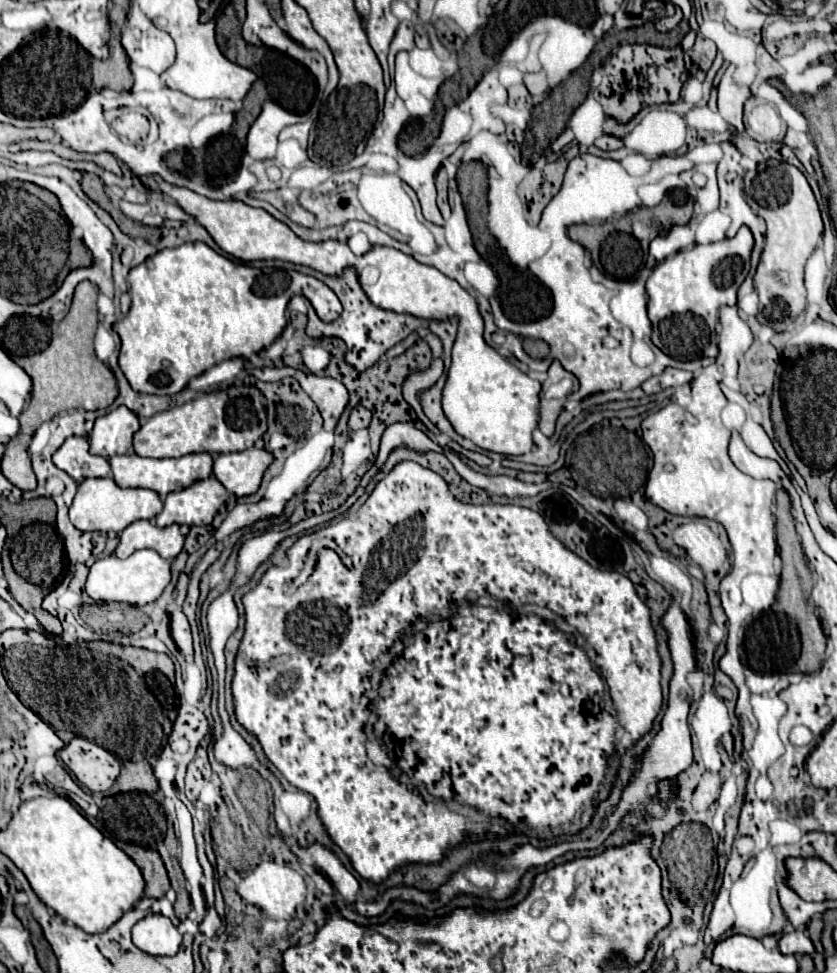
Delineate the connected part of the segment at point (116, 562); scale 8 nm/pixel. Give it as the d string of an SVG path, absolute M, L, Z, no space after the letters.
M138 550L124 560L116 556L96 560L86 580L86 592L96 602L126 602L132 606L144 606L158 600L168 584L170 562L162 560L162 556L158 556L154 550Z

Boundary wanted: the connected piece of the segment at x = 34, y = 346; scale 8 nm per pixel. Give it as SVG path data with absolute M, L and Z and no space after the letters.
M84 280L76 286L74 292L74 304L68 312L68 316L58 324L58 330L52 330L50 342L38 338L38 320L28 316L14 316L8 320L8 324L2 330L2 346L10 354L10 358L28 372L32 378L32 398L28 402L28 408L18 416L20 420L20 436L12 440L12 448L6 448L4 460L2 460L2 474L20 490L34 490L37 487L37 479L30 466L30 456L26 448L26 438L36 432L40 424L50 420L52 416L72 410L72 408L84 408L84 410L100 410L108 408L114 398L118 396L116 378L110 372L110 368L96 358L94 354L94 334L98 326L96 318L96 296L98 288Z

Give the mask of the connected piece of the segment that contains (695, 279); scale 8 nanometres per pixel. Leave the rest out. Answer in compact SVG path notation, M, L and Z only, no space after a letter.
M742 226L734 238L680 250L652 270L646 282L648 316L652 322L652 342L664 354L676 360L696 360L712 354L718 308L722 304L736 304L738 286L750 270L752 246L752 232Z

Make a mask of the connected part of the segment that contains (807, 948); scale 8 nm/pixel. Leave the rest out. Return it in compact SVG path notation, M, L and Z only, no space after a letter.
M786 932L780 942L780 952L782 954L814 954L814 946L812 946L812 940L804 934L804 932Z

